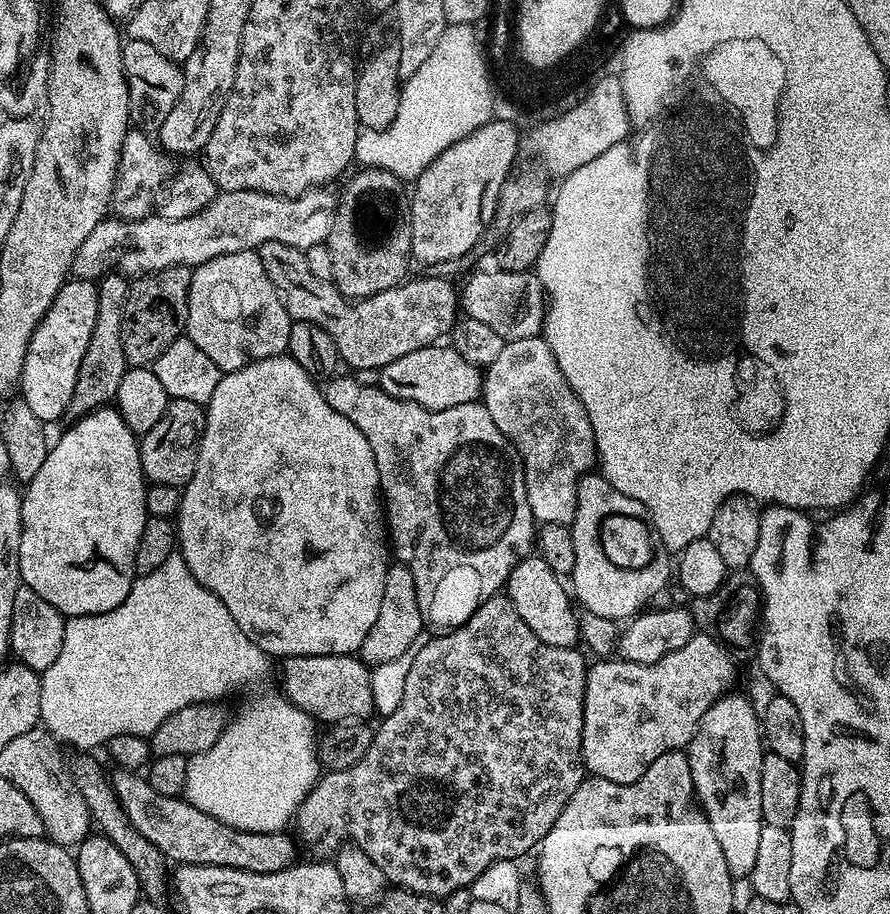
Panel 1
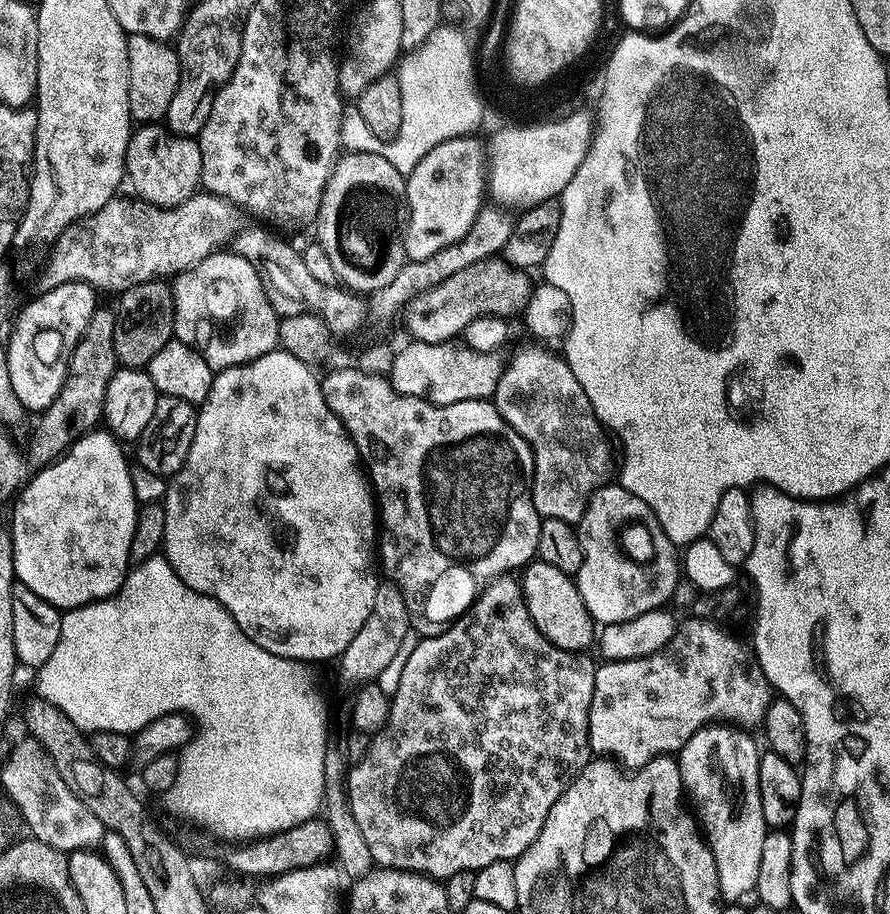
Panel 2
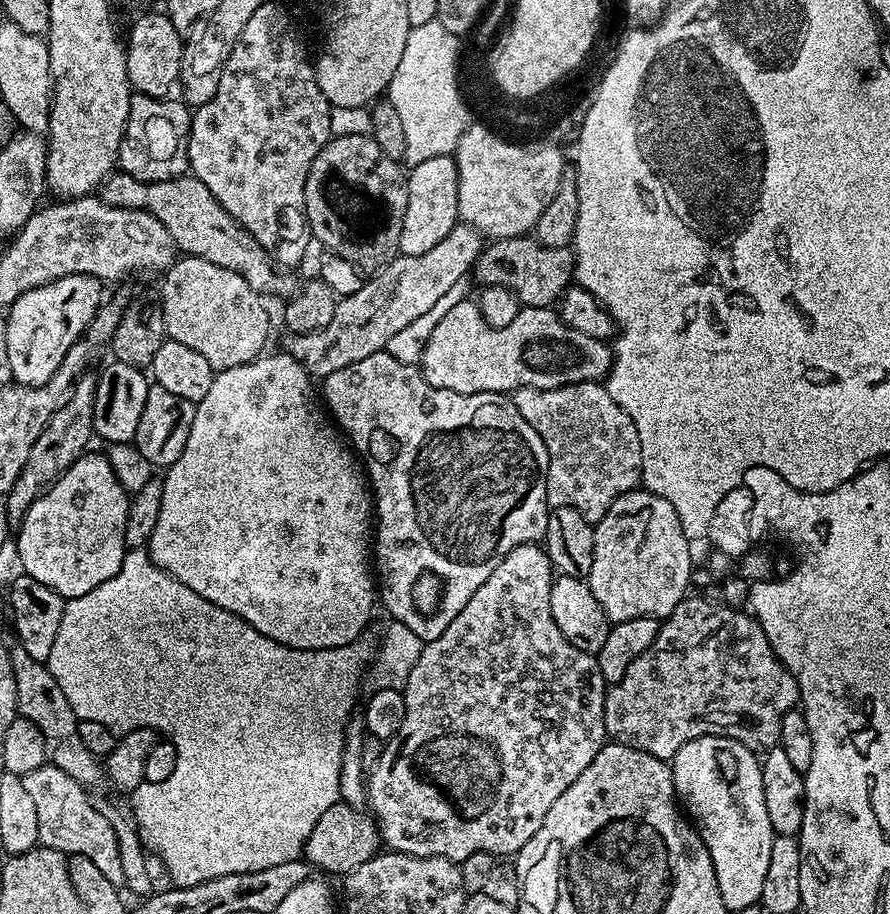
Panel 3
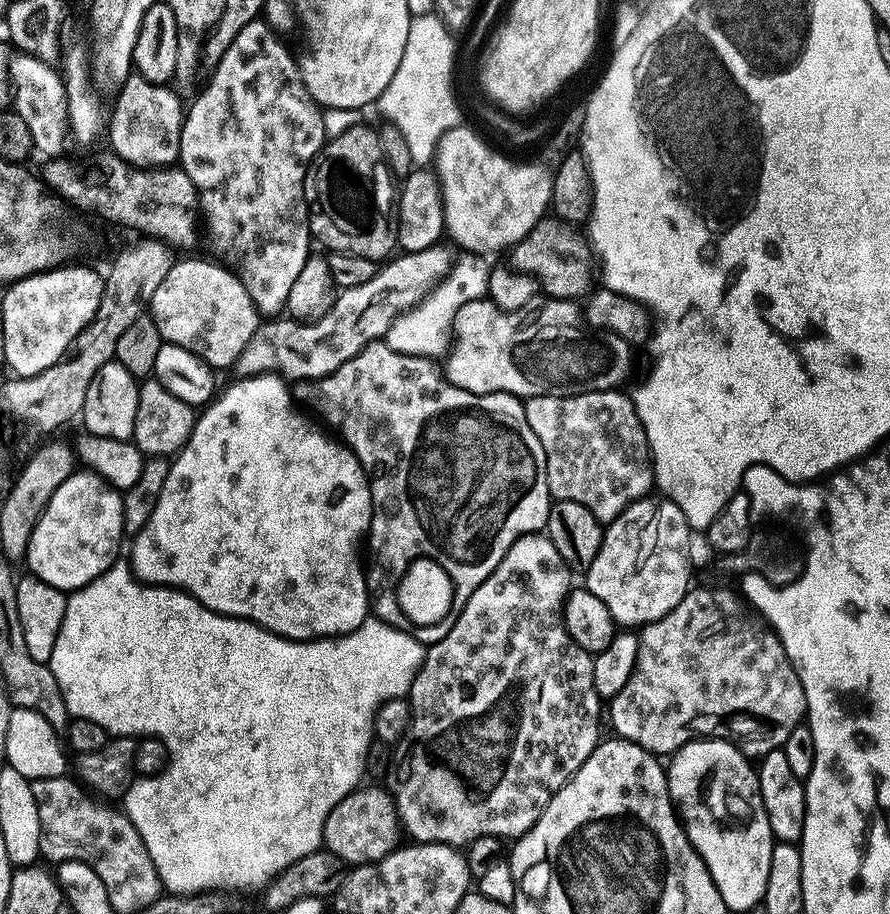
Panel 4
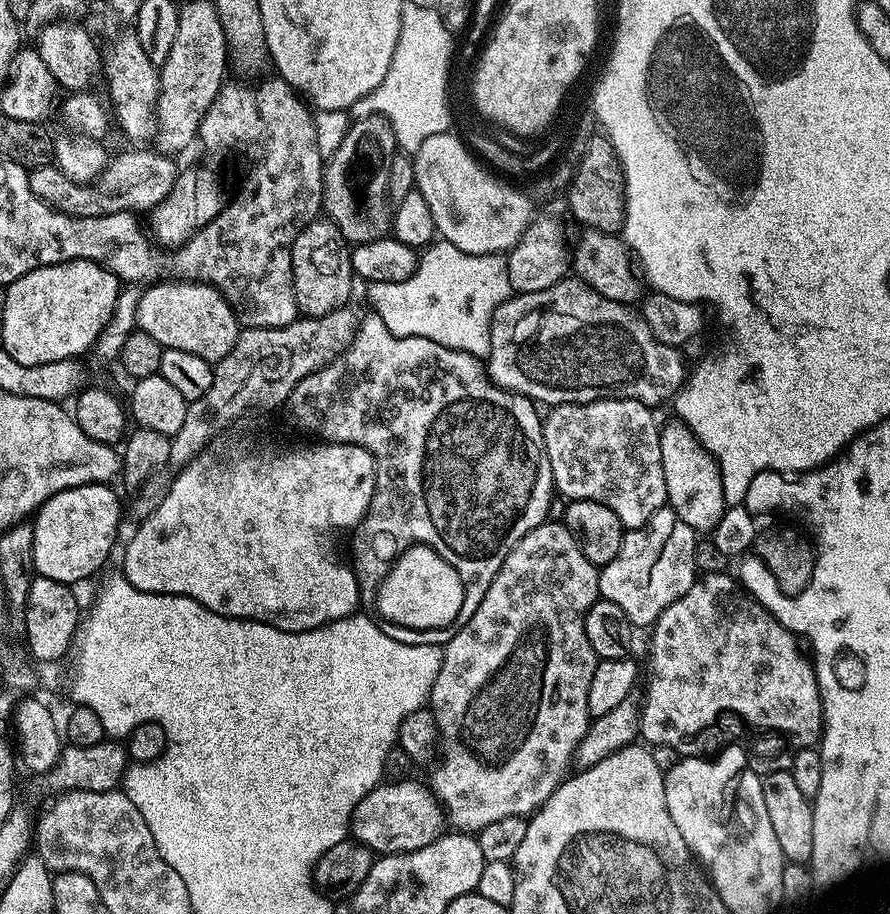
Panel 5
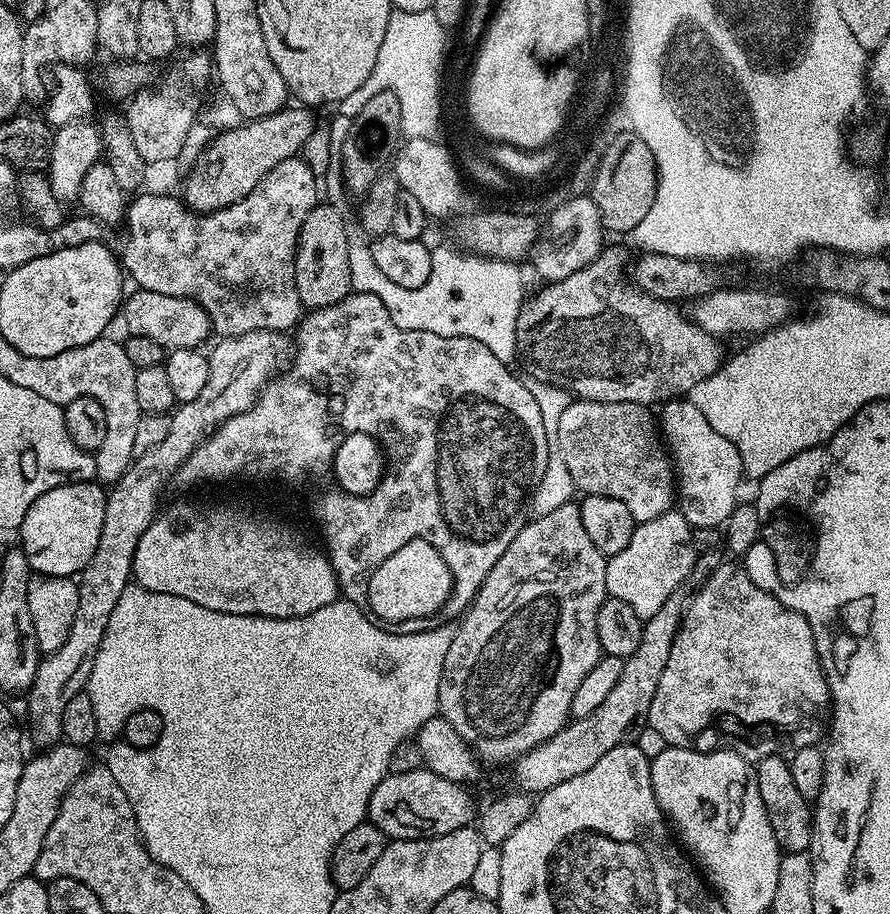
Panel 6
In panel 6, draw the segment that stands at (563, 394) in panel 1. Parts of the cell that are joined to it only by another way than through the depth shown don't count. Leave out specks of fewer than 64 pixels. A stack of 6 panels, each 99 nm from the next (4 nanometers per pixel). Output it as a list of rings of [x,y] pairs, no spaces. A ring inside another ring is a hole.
[[[576,398],[565,403],[554,437],[555,447],[556,444],[560,447],[557,448],[558,454],[566,462],[566,470],[570,470],[570,478],[577,489],[589,496],[618,498],[618,502],[624,503],[626,510],[630,510],[637,524],[645,524],[650,522],[650,518],[658,518],[673,511],[674,497],[678,492],[674,465],[662,443],[657,417],[648,412],[651,411],[642,404],[594,402]]]

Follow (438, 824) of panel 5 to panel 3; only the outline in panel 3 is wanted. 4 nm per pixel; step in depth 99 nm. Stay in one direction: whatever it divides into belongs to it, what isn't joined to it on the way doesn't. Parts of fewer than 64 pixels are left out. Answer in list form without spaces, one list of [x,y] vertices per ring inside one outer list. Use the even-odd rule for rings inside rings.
[[[337,802],[318,818],[314,830],[310,830],[310,838],[304,844],[303,859],[312,865],[313,869],[322,868],[326,872],[347,874],[354,871],[362,862],[377,855],[381,851],[380,827],[367,811],[343,802]]]

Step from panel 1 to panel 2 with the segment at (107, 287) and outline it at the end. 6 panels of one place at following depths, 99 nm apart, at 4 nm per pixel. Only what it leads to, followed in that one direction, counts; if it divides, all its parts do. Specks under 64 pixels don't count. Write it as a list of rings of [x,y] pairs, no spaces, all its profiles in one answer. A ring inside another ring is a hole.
[[[104,306],[97,307],[87,322],[82,338],[71,352],[62,390],[58,390],[58,398],[54,398],[54,402],[50,402],[50,406],[39,413],[37,420],[40,421],[32,432],[32,441],[29,442],[28,448],[26,447],[26,460],[33,469],[46,468],[55,460],[59,460],[75,440],[93,431],[101,423],[106,386],[110,386],[110,378],[118,367],[114,354],[115,325],[115,311]]]

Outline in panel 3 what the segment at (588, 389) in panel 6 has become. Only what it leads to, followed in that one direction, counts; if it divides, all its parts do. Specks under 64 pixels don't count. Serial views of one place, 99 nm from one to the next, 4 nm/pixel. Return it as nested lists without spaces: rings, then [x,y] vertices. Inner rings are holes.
[[[475,299],[458,302],[438,322],[425,344],[418,367],[426,382],[435,388],[454,390],[458,394],[479,392],[515,393],[518,388],[561,388],[567,384],[590,384],[600,382],[612,370],[614,352],[605,341],[595,340],[565,324],[551,307],[521,307],[520,313],[510,326],[491,328],[482,318],[480,305]]]

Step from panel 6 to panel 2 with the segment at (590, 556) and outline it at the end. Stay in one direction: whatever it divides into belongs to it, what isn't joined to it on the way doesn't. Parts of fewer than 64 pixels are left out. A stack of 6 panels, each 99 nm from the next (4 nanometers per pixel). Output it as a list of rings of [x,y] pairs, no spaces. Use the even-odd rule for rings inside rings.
[[[508,574],[497,576],[460,617],[437,631],[440,632],[437,636],[417,639],[414,654],[406,658],[402,678],[398,678],[396,691],[391,693],[392,705],[386,726],[368,740],[366,754],[348,769],[346,787],[350,810],[354,810],[354,818],[362,829],[362,838],[366,838],[366,846],[370,846],[373,861],[381,868],[423,872],[425,876],[443,882],[459,872],[476,873],[482,866],[490,866],[490,862],[519,860],[534,838],[538,838],[546,822],[546,814],[550,814],[550,806],[558,802],[572,779],[587,766],[593,755],[588,741],[588,719],[590,702],[594,698],[597,661],[592,661],[591,655],[567,652],[551,644],[530,618],[521,581],[511,580],[510,577]]]

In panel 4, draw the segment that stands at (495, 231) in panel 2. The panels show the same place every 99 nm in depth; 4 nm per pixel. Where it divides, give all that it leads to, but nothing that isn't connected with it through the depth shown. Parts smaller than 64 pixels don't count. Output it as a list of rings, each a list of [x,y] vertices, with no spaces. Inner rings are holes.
[[[439,244],[393,257],[369,282],[343,289],[334,306],[318,320],[276,318],[261,323],[233,364],[235,375],[247,378],[275,374],[288,382],[307,382],[329,376],[338,366],[356,357],[366,345],[383,339],[399,314],[419,304],[440,283],[454,263],[453,254],[445,246]]]

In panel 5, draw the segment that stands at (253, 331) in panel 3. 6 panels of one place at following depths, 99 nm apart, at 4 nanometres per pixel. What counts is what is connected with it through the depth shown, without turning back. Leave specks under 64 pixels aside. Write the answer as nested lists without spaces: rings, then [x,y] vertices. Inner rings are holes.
[[[171,279],[161,284],[149,283],[149,288],[141,291],[136,328],[150,334],[150,338],[154,338],[163,349],[186,350],[186,354],[198,354],[198,358],[209,362],[224,358],[242,329],[226,298],[213,284],[205,284],[202,280]]]

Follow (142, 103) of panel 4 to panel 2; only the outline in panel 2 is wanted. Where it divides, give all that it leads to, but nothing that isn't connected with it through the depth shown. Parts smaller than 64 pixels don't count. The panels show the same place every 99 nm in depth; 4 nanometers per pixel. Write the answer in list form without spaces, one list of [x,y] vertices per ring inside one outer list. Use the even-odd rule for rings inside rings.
[[[153,122],[133,131],[128,140],[128,149],[124,159],[124,171],[127,183],[132,183],[132,188],[139,199],[147,204],[156,204],[159,208],[177,208],[179,204],[185,204],[191,196],[197,195],[201,187],[200,175],[202,174],[202,154],[199,143],[193,137],[179,136],[172,132],[163,123]]]

